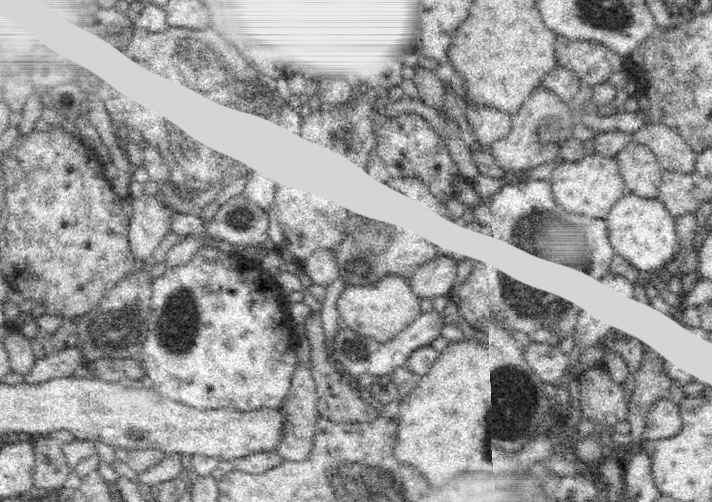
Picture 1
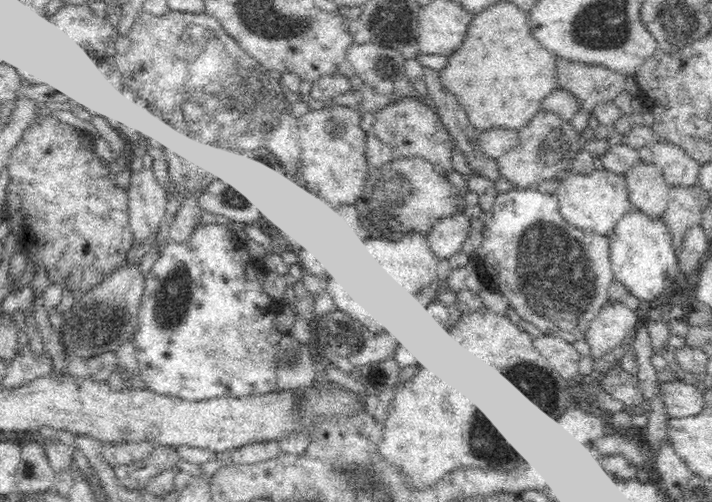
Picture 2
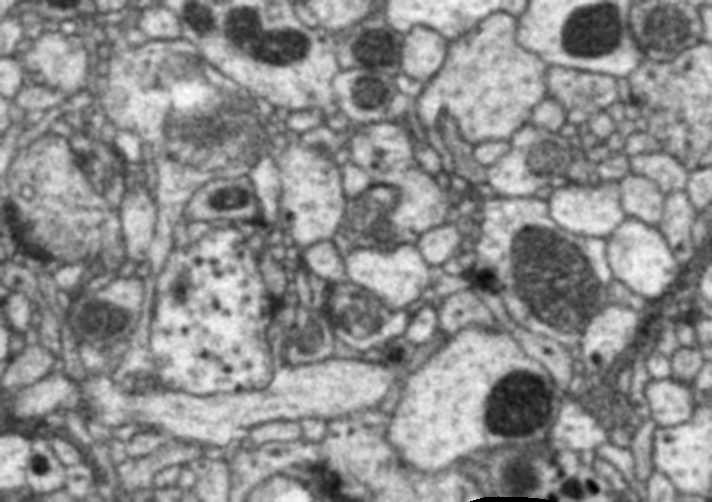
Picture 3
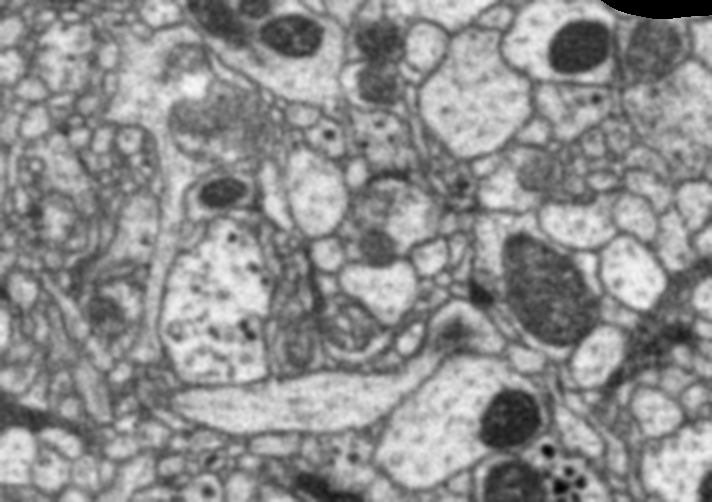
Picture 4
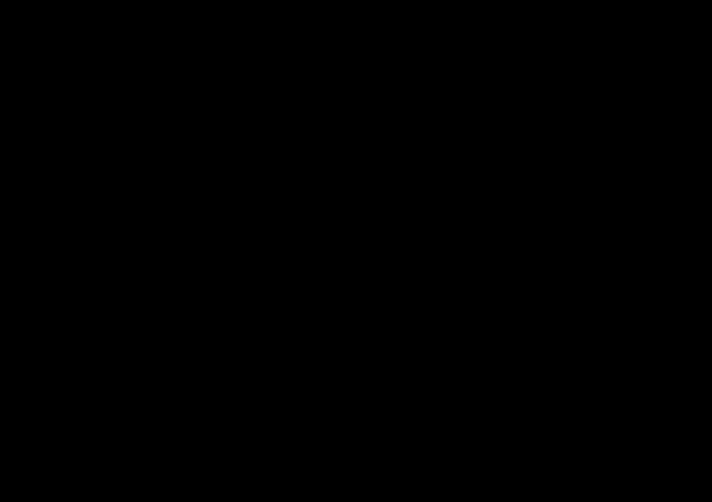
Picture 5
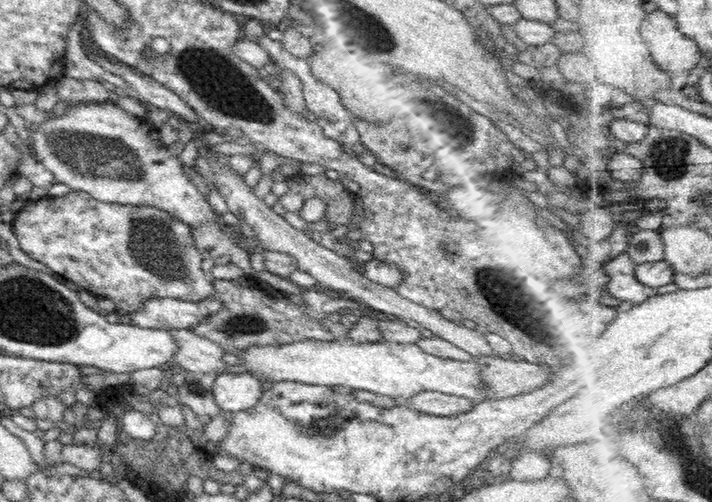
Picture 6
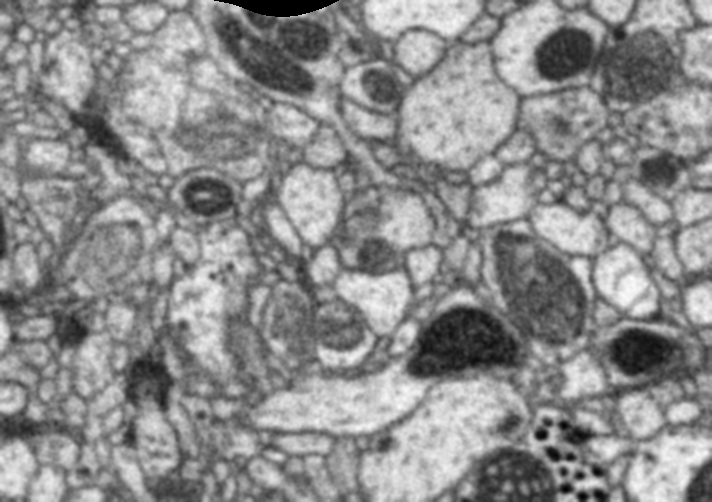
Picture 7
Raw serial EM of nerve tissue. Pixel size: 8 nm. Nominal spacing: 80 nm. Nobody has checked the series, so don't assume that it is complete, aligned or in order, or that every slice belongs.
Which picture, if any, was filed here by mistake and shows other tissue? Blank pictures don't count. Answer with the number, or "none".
6

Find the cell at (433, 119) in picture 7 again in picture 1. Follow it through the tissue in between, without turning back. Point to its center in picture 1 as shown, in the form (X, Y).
(504, 48)

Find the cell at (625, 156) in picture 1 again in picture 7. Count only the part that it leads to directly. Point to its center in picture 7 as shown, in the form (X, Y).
(627, 223)

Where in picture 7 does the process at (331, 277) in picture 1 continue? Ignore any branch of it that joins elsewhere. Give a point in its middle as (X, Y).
(326, 264)

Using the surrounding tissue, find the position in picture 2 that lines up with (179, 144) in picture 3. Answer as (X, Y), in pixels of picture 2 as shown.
(193, 123)

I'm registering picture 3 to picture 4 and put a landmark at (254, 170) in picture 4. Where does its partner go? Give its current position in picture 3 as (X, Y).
(248, 181)

